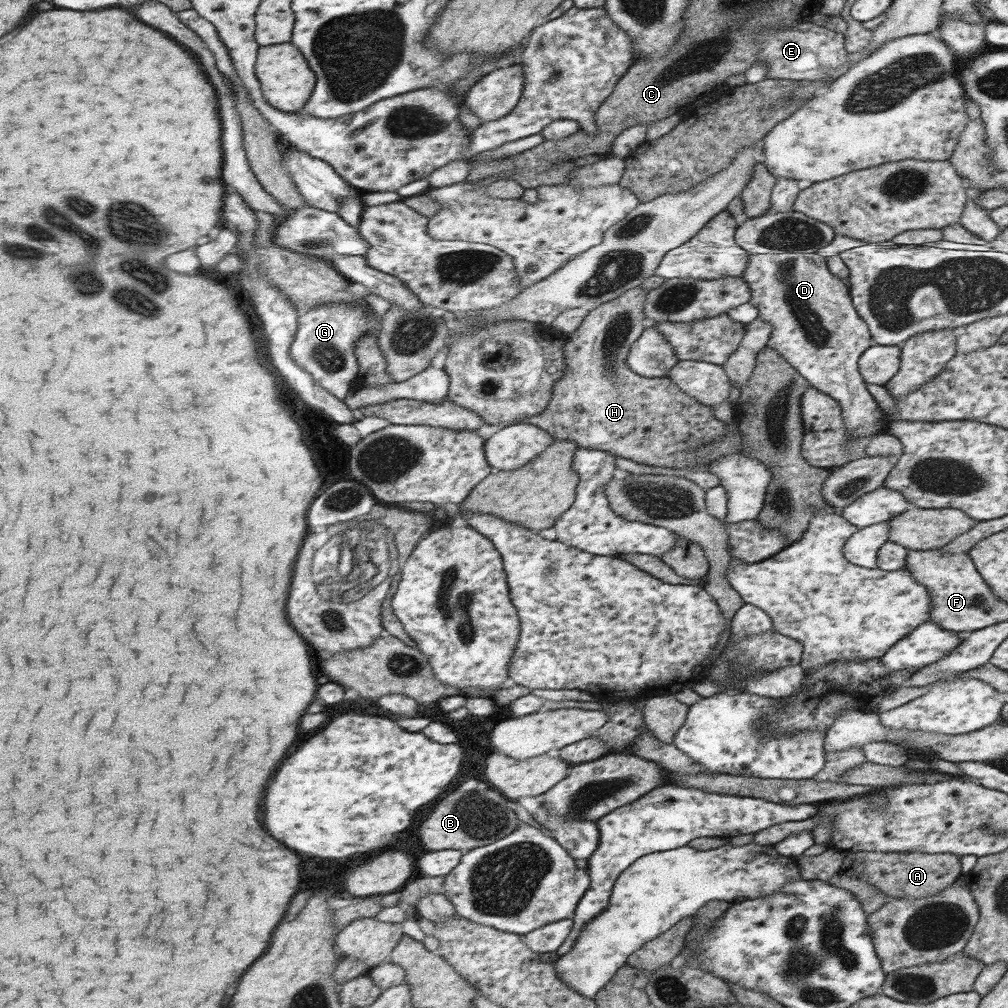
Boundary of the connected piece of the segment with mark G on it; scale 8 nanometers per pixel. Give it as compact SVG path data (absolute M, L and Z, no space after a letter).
M354 302L321 304L301 314L296 339L291 345L292 357L309 372L319 387L345 401L360 374L360 359L355 354L356 344L367 335L382 333L382 316L376 316L366 306Z

